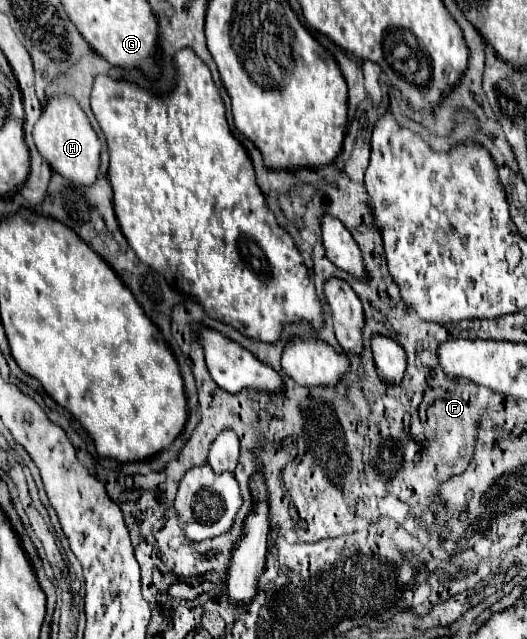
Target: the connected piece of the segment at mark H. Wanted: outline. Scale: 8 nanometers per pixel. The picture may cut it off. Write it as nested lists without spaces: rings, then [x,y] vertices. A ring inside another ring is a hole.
[[[64,94],[48,102],[40,120],[34,124],[34,142],[40,154],[52,166],[52,170],[58,172],[62,178],[70,180],[72,184],[80,184],[80,186],[90,186],[96,182],[102,144],[94,128],[90,126],[86,114],[82,112],[82,108],[72,96]]]

